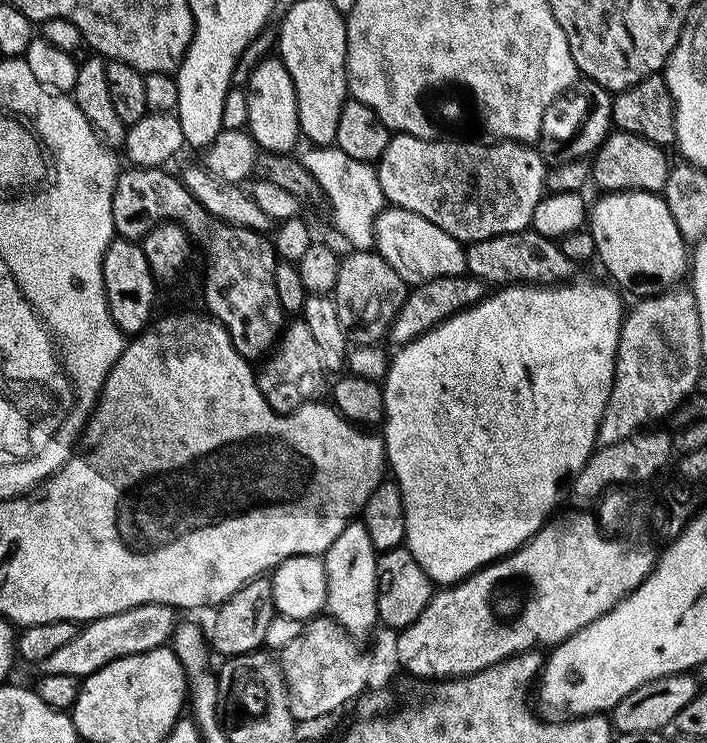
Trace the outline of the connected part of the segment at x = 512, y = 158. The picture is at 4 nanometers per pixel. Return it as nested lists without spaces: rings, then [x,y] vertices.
[[[393,135],[375,165],[385,201],[393,208],[410,210],[426,218],[426,222],[434,222],[438,230],[446,230],[450,238],[465,246],[486,238],[525,231],[531,225],[534,206],[538,206],[546,194],[546,161],[543,155],[533,145],[515,140],[484,142],[488,144],[464,143],[468,142],[460,138],[423,140],[417,136]]]

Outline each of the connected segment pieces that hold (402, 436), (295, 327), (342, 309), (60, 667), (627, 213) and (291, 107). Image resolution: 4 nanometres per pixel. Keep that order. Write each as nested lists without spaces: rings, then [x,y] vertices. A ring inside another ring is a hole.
[[[579,278],[573,279],[563,286],[504,286],[499,290],[493,291],[496,292],[493,296],[492,293],[485,295],[484,299],[473,308],[468,308],[464,312],[460,312],[458,315],[444,320],[438,327],[431,328],[429,332],[422,334],[417,340],[411,340],[408,344],[403,345],[403,347],[397,351],[400,353],[398,353],[397,356],[393,355],[391,357],[388,365],[388,375],[385,376],[382,381],[384,390],[384,419],[382,421],[382,429],[384,428],[384,432],[382,431],[384,451],[386,453],[387,463],[390,465],[391,475],[396,481],[396,485],[400,487],[400,493],[404,499],[406,534],[408,535],[406,546],[414,554],[414,558],[418,558],[418,566],[422,566],[422,570],[426,570],[426,574],[432,580],[433,585],[447,586],[456,584],[468,576],[476,575],[481,568],[492,564],[495,560],[500,560],[504,556],[509,556],[511,552],[516,552],[539,528],[543,528],[544,525],[548,523],[550,517],[557,511],[555,508],[560,504],[560,495],[562,495],[563,492],[565,495],[566,485],[569,483],[570,478],[575,477],[576,473],[582,470],[582,466],[597,447],[596,435],[598,434],[598,426],[600,425],[600,419],[604,413],[604,407],[610,398],[612,379],[614,378],[614,370],[616,369],[618,338],[620,337],[620,326],[622,323],[622,308],[620,312],[621,293],[617,291],[615,287],[612,288],[607,288],[604,284],[595,284],[592,280],[579,280]]]
[[[302,318],[293,319],[292,321],[283,329],[283,332],[279,335],[277,344],[273,347],[272,352],[263,361],[264,366],[257,371],[257,384],[259,386],[260,392],[264,396],[264,400],[267,405],[270,406],[275,413],[280,415],[292,415],[298,408],[301,407],[312,395],[320,380],[317,373],[320,375],[322,366],[321,359],[319,357],[319,349],[317,344],[315,344],[315,339],[310,333],[310,328],[306,326]]]
[[[352,250],[349,253],[340,261],[338,282],[330,294],[338,306],[338,322],[342,322],[342,330],[353,345],[380,344],[387,337],[398,310],[402,310],[402,302],[406,302],[409,285],[379,252]]]
[[[143,604],[118,614],[110,614],[106,618],[89,620],[77,631],[72,641],[66,642],[66,646],[61,646],[56,653],[50,654],[50,658],[42,661],[43,675],[70,674],[83,678],[102,670],[102,666],[118,658],[163,648],[171,641],[177,623],[177,609],[169,604]]]
[[[609,192],[599,198],[601,200],[596,205],[591,205],[586,227],[594,238],[599,263],[604,263],[605,270],[617,280],[615,283],[625,293],[633,292],[636,298],[657,296],[659,292],[679,285],[690,268],[690,248],[682,234],[678,234],[678,225],[670,215],[663,195],[655,192]]]
[[[278,58],[263,60],[250,74],[246,85],[248,93],[247,131],[253,140],[265,152],[293,151],[296,140],[301,139],[298,122],[298,106],[294,94],[294,82],[290,78],[290,70]]]

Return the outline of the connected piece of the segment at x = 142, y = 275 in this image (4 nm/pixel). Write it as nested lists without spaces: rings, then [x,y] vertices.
[[[113,238],[102,258],[102,282],[110,318],[114,318],[114,322],[125,337],[135,336],[137,332],[144,331],[152,323],[154,319],[152,307],[156,304],[158,282],[152,276],[150,265],[146,263],[146,254],[142,254],[139,242]]]

